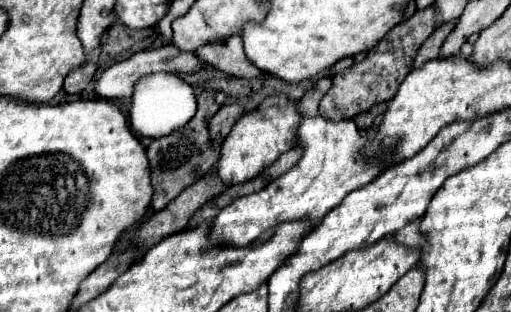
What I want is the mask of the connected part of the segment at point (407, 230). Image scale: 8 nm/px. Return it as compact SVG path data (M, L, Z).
M416 218L416 220L410 222L408 226L396 230L396 232L394 232L394 242L400 242L402 246L416 248L416 250L422 252L422 244L426 242L426 236L420 232L420 224L422 224L422 218Z

